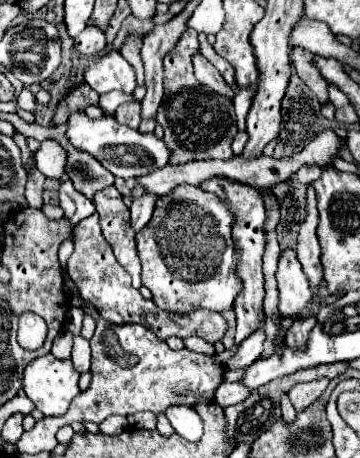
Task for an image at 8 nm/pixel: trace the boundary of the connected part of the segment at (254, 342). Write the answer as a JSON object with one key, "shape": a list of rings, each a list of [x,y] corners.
{"shape":[[[262,319],[262,323],[258,325],[258,331],[254,331],[254,335],[250,335],[248,339],[244,339],[240,343],[238,353],[230,361],[226,361],[226,367],[228,369],[250,367],[260,357],[260,353],[264,349],[264,339],[266,339],[266,335],[264,335],[264,319]]]}

